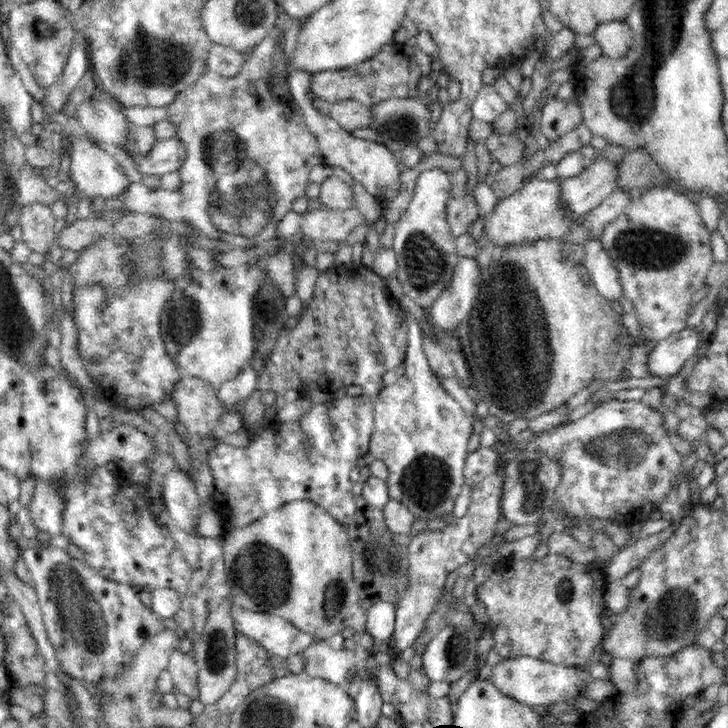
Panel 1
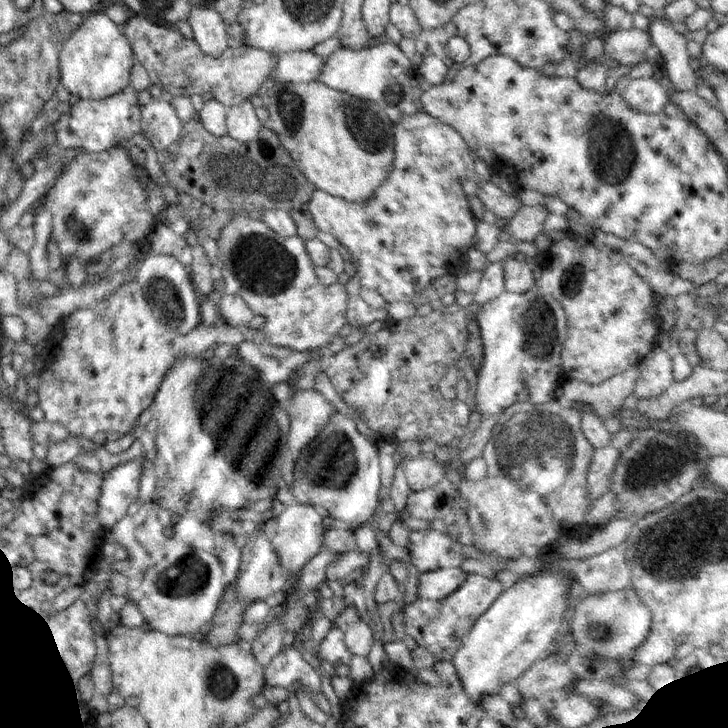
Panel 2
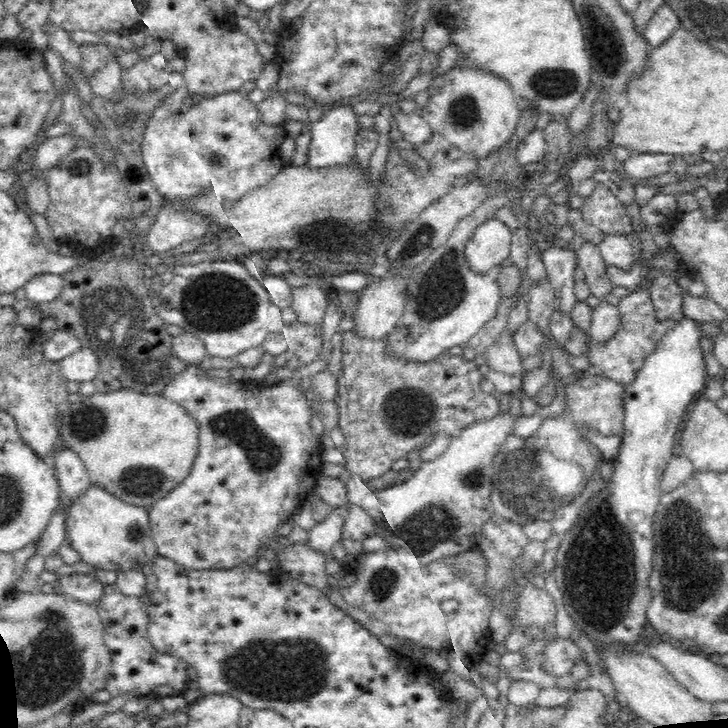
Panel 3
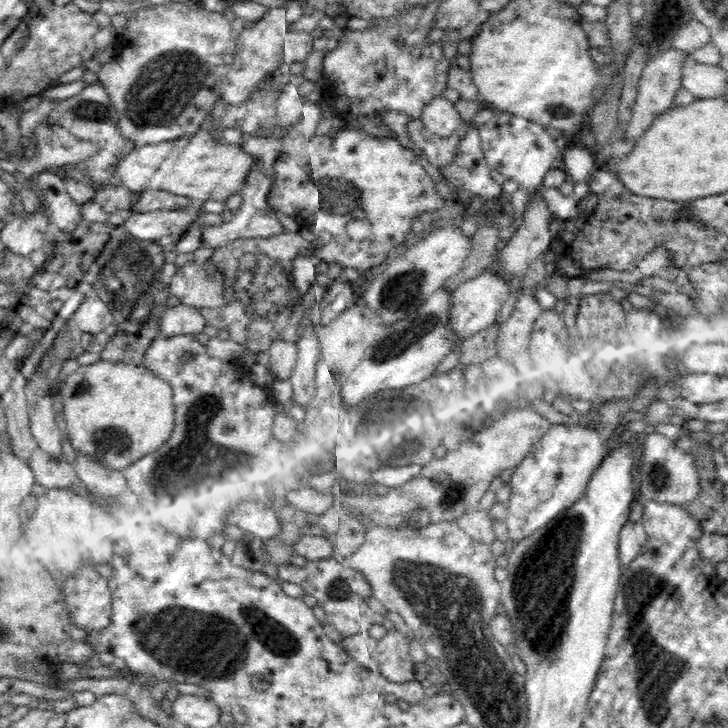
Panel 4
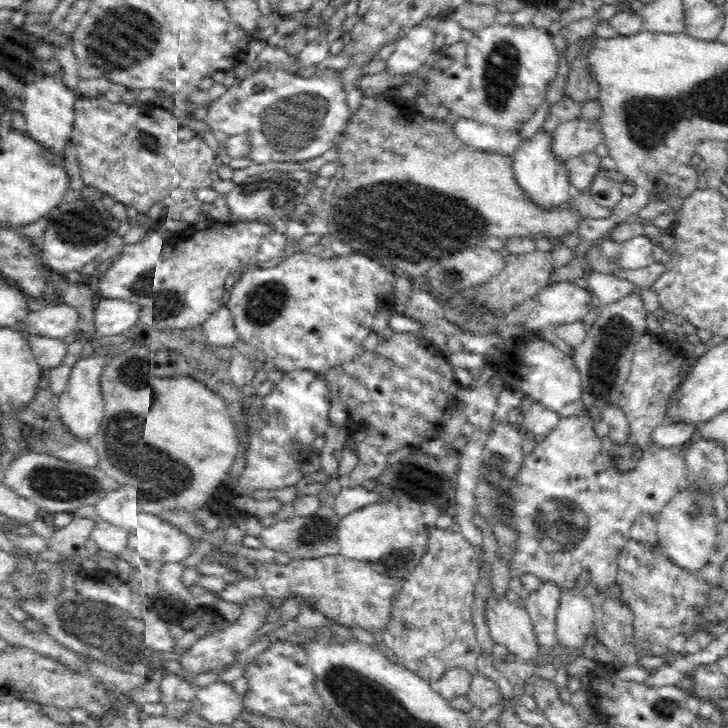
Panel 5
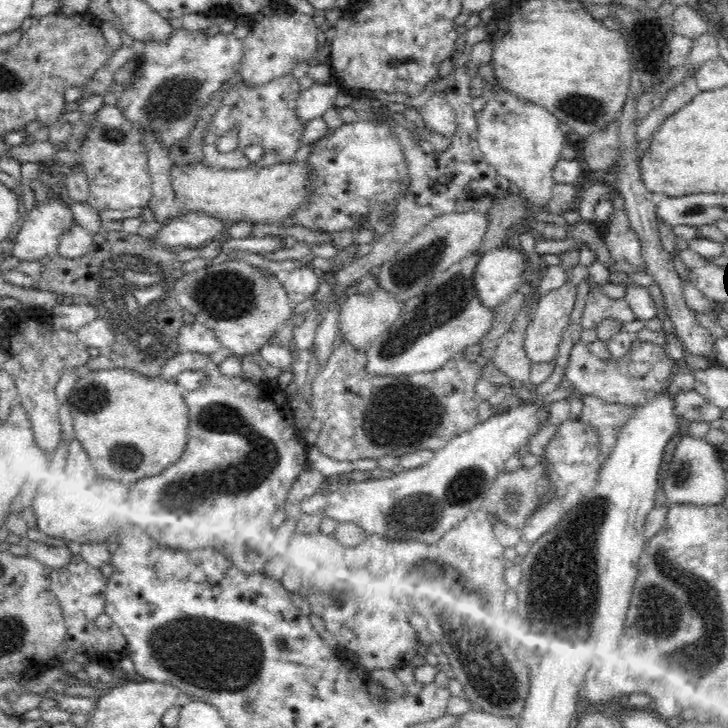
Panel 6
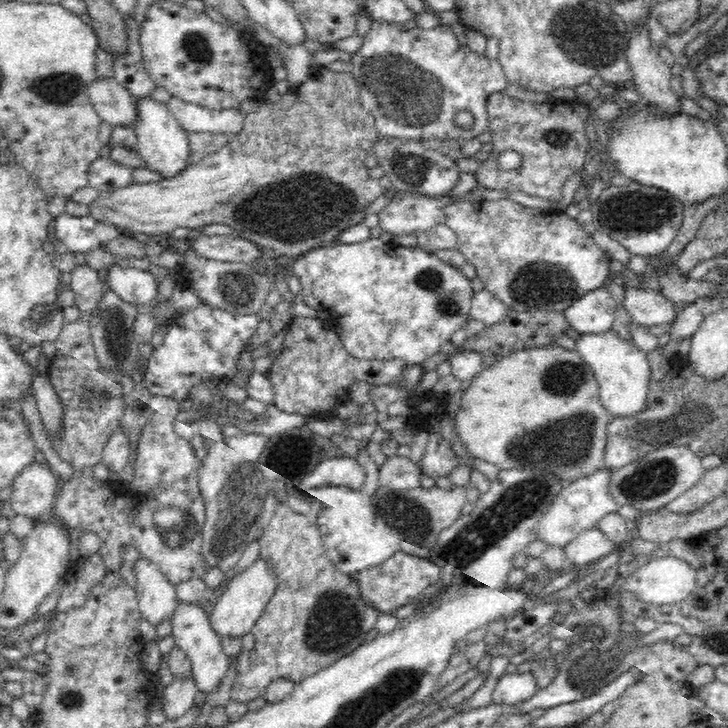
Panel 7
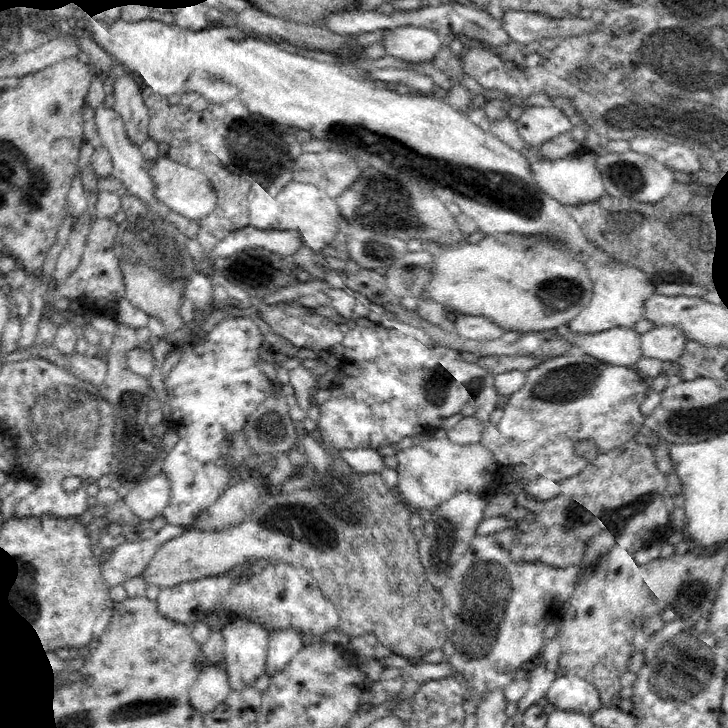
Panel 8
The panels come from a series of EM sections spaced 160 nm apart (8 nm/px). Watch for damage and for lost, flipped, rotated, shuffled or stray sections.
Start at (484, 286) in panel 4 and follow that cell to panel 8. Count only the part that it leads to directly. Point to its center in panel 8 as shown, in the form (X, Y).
(246, 643)

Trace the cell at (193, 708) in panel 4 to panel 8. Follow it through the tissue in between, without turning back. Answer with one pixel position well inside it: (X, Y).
(418, 44)

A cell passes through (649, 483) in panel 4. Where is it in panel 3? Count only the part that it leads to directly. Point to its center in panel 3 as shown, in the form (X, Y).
(713, 441)

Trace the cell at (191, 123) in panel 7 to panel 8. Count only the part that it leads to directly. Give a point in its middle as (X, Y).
(282, 647)

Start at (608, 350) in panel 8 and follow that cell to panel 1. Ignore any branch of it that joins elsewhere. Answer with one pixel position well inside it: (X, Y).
(379, 621)

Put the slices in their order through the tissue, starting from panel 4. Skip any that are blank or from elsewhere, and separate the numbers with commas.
4, 6, 3, 2, 1, 5, 7, 8

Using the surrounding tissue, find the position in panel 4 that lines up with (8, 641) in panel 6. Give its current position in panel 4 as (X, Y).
(8, 634)

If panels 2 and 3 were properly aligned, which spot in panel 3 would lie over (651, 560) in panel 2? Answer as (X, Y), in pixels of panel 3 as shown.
(683, 515)

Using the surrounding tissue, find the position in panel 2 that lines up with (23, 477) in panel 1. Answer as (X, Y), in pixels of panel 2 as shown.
(618, 120)

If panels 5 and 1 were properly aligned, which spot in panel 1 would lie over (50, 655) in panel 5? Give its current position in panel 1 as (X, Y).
(44, 642)

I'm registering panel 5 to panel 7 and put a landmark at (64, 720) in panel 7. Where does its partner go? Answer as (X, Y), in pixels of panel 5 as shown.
(666, 719)

